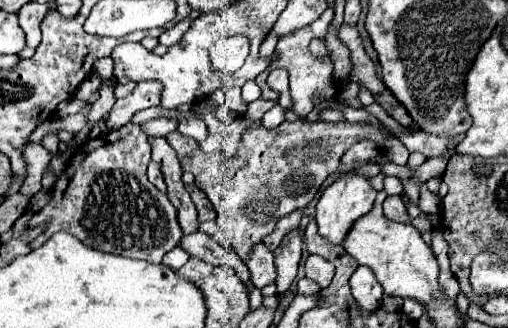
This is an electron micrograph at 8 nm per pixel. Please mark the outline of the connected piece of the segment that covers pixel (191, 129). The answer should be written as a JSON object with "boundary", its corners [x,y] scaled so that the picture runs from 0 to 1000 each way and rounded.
{"boundary":[[[366,360],[366,366],[354,366],[350,402],[398,433],[406,421],[406,378],[394,360]]]}

